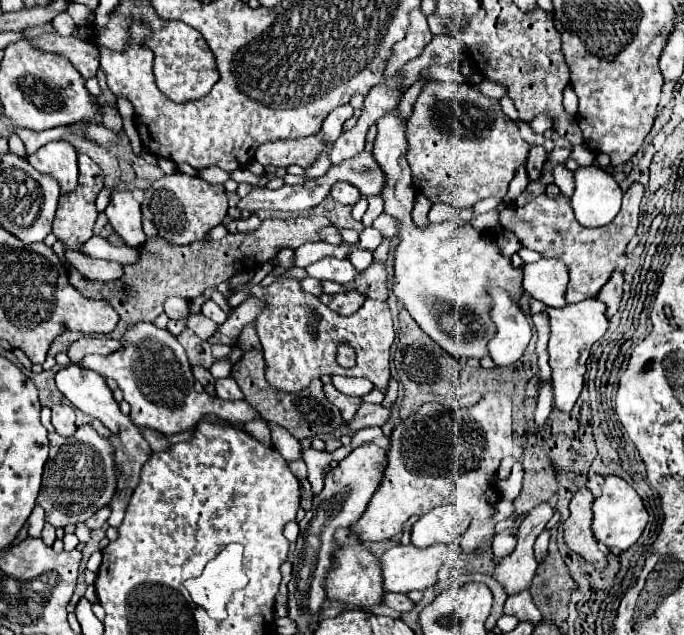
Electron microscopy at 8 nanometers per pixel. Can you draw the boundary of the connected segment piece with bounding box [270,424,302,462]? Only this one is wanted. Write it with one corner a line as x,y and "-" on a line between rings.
270,424
270,430
272,430
272,444
278,446
280,454
288,462
302,460
302,446
300,446
300,442
292,434
282,430
282,426
278,426
278,424

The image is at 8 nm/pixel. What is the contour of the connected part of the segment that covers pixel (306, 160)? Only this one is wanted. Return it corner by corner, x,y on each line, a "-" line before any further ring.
322,134
298,138
298,140
276,140
270,144
262,144
256,150
256,160
262,166
274,164
278,168
288,168
296,164
304,169
309,168
324,150

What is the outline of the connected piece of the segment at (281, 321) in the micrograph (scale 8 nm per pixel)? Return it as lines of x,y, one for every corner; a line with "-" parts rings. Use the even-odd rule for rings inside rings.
276,280
268,288
256,284
252,286
252,296
262,296
268,300
268,306
256,316
256,332
260,336
266,358
266,382
274,390
298,392
304,390
314,378
320,378
324,374
340,374
364,376
386,392
390,378
390,346
396,336
388,302
366,298
364,306
356,314
344,318
340,314
334,314
328,306
322,306
316,296
302,292
298,280
-
340,344
354,348
354,368
342,368
336,362

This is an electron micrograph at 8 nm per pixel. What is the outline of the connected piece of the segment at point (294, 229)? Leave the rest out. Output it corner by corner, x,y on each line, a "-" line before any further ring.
296,216
296,218
268,218
262,220
260,228
246,234
228,234
220,242
192,242
190,246
170,246
160,236
146,238
144,244
136,246
138,262
122,266
124,274
118,280
110,282
98,282
84,278
74,266
68,270
68,282
82,292
86,298
98,298
106,300
120,316
122,326
114,330
116,338
122,340
128,328
132,328
138,322
154,322
164,312
164,300
170,296
178,296
184,300
194,300
204,294
208,286
214,286
218,282
226,282
234,274
238,274
242,268
250,270
258,264
270,262
282,248
296,250
298,246
306,242
318,240
318,230
328,226
330,220
324,216

